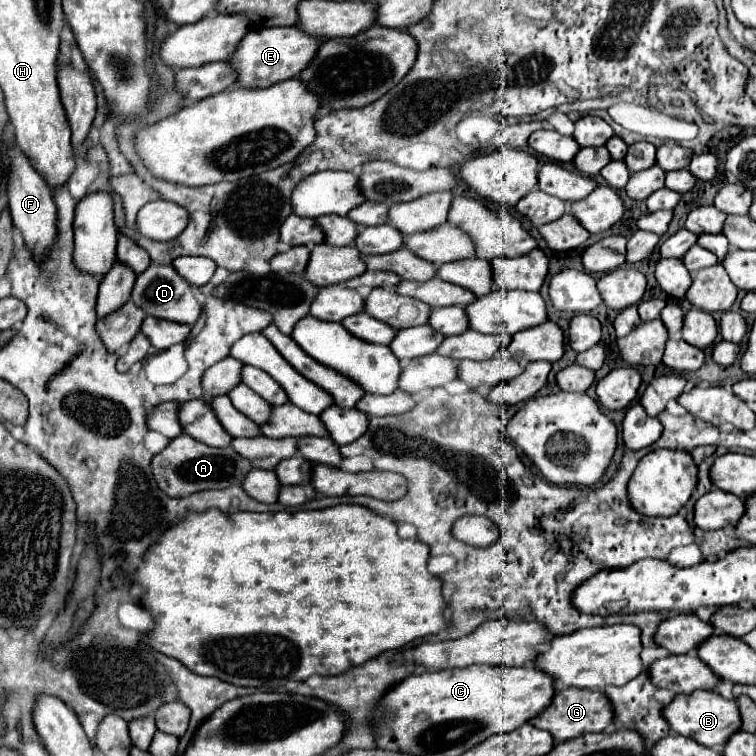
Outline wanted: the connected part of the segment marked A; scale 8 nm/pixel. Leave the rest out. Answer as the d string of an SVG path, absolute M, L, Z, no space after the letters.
M184 433L172 439L170 445L152 459L152 473L156 483L170 497L184 497L206 489L228 489L242 485L248 471L252 471L252 463L248 463L248 459L244 459L238 451L232 451L232 447L208 447Z

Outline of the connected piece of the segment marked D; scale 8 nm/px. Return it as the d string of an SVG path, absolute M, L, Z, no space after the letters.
M152 263L148 271L144 271L144 275L138 275L134 291L132 291L132 301L138 307L142 307L146 315L176 321L176 323L186 323L186 325L194 325L202 313L202 305L194 297L194 287L186 279L180 279L180 273L176 273L172 265Z

